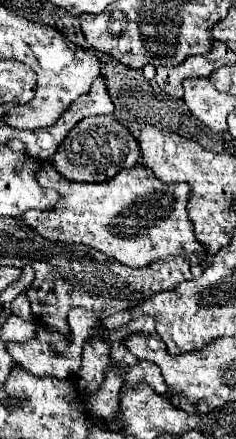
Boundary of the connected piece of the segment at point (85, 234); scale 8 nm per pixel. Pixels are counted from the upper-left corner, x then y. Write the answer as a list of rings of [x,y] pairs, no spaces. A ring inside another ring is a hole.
[[[51,163],[37,165],[37,181],[41,187],[57,189],[61,195],[57,207],[53,211],[25,211],[21,219],[29,223],[41,237],[59,243],[83,243],[89,245],[107,257],[117,259],[127,267],[145,267],[153,259],[167,259],[167,257],[189,257],[193,253],[203,253],[203,245],[193,235],[193,223],[187,217],[187,199],[189,199],[189,185],[185,183],[161,183],[153,171],[145,167],[125,169],[117,177],[105,183],[73,183],[65,179]]]

